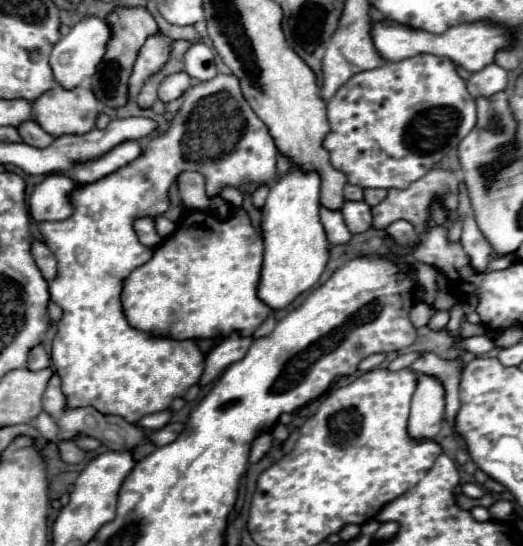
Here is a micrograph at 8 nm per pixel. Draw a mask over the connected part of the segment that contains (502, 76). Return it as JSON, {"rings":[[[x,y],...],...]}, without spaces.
{"rings":[[[495,63],[473,73],[467,81],[467,91],[471,97],[491,97],[497,91],[507,89],[507,71]]]}

